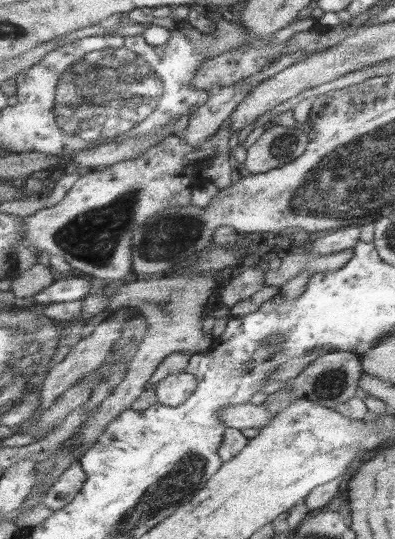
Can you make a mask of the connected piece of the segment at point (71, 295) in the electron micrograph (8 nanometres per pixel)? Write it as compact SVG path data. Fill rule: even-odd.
M59 276L46 289L31 296L39 305L50 305L60 301L84 301L94 286L80 277Z

